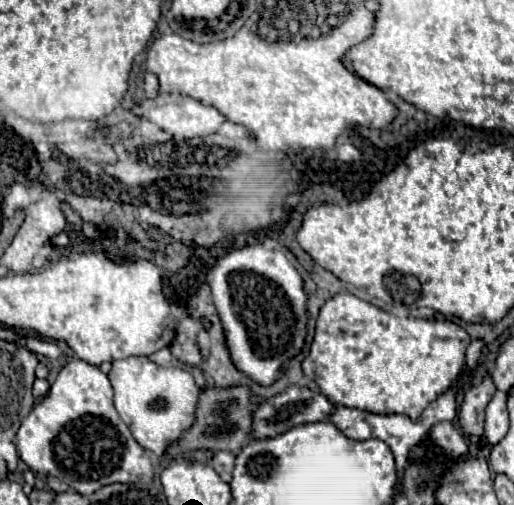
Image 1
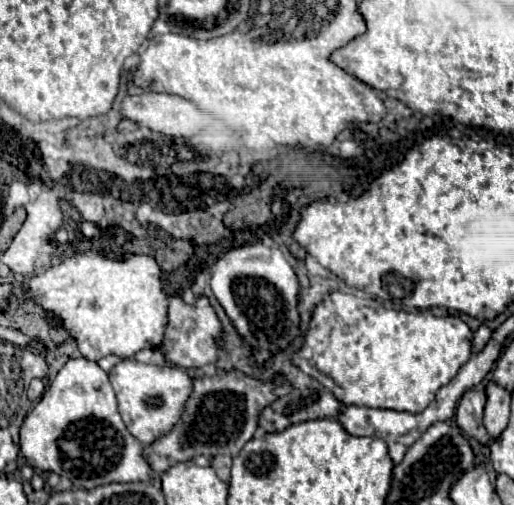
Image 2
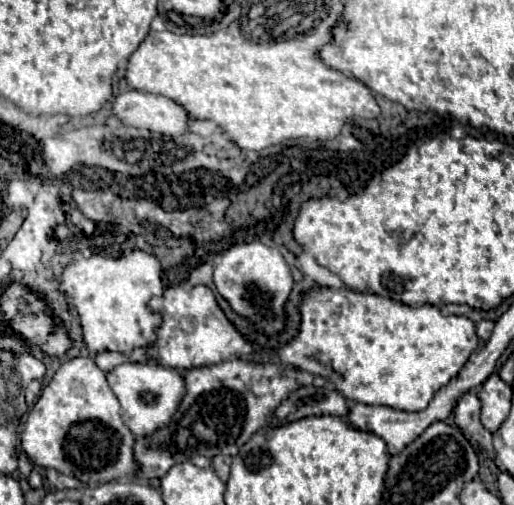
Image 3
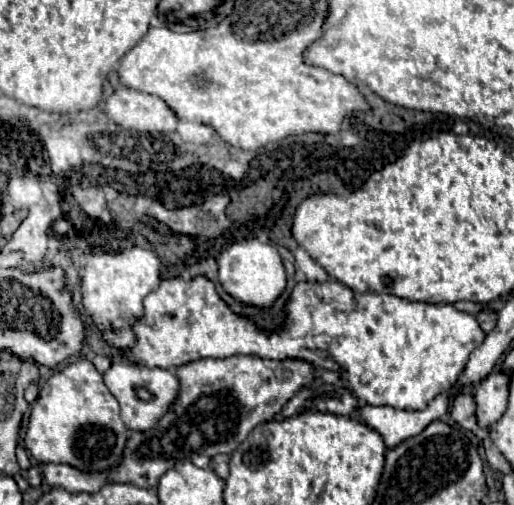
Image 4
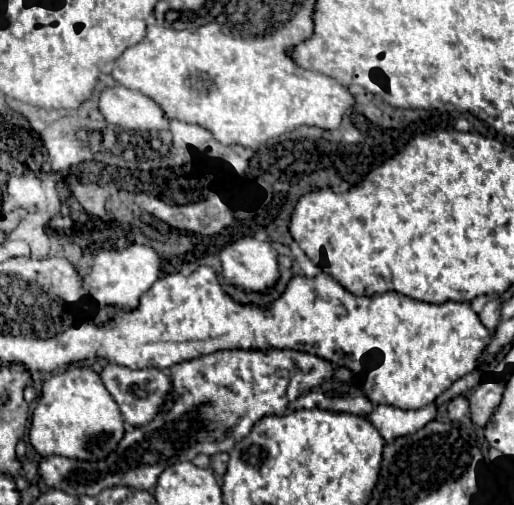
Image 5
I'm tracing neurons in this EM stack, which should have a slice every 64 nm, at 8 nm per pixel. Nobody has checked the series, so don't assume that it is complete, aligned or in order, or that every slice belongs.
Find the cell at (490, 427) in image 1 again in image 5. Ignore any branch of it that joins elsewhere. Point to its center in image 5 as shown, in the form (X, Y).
(488, 394)

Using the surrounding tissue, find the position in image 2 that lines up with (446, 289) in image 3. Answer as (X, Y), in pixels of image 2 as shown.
(446, 289)

